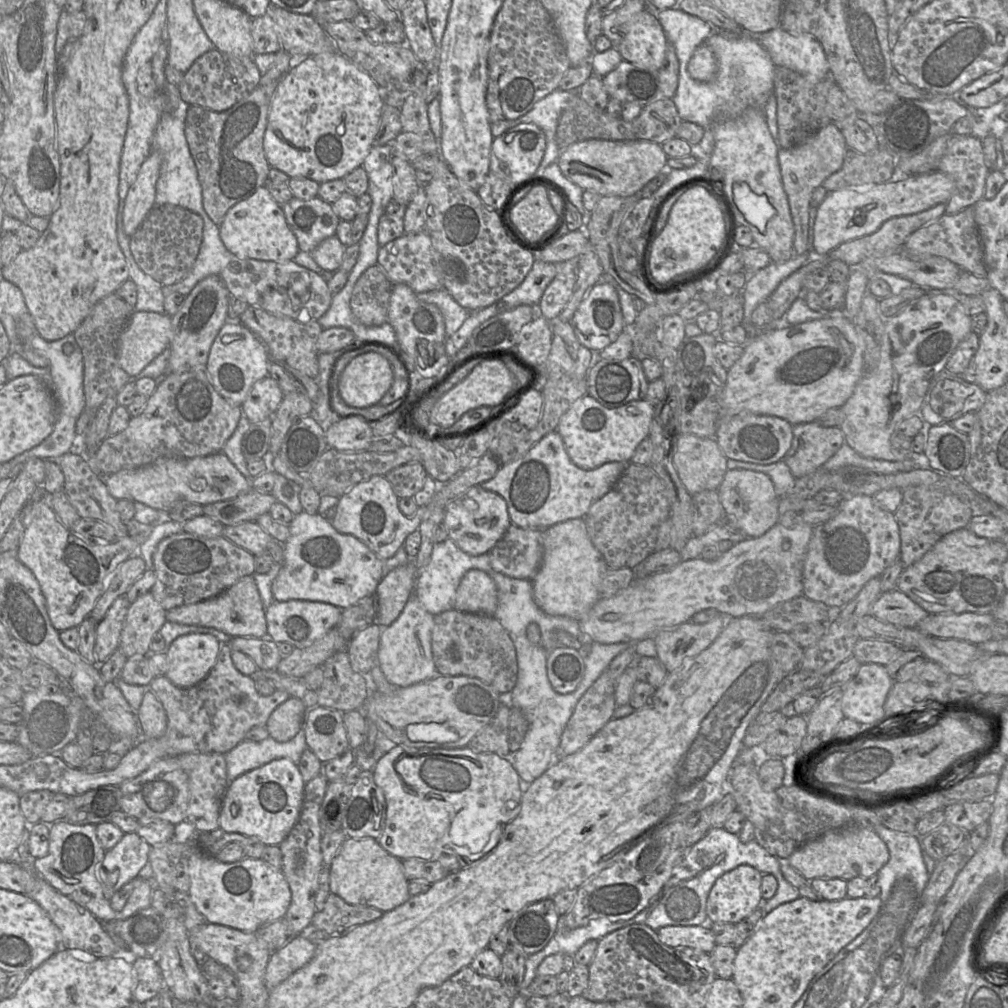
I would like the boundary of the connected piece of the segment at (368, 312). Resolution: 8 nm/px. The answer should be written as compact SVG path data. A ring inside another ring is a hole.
M378 264L362 273L350 299L352 313L358 322L365 326L380 326L388 321L392 285Z

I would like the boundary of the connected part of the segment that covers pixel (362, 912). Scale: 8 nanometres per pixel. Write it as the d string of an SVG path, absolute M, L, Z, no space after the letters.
M330 893L324 908L316 912L311 925L328 935L341 934L352 927L380 918L383 912L366 905L350 904L338 895Z

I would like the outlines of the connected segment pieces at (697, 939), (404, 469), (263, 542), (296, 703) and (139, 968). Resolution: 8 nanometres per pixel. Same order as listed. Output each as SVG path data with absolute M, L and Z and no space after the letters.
M706 921L697 926L664 926L657 933L659 939L670 947L687 946L709 954L717 945Z
M420 462L399 466L385 475L399 499L413 497L423 488L428 476L424 465Z
M255 521L225 525L222 536L254 556L267 554L267 545L275 540Z
M290 696L273 710L265 724L270 738L278 742L294 738L303 727L307 710L300 699Z
M138 957L132 965L135 977L134 1001L145 1003L165 988L161 969L152 957Z

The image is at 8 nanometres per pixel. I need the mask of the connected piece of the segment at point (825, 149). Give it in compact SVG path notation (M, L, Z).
M830 122L802 144L792 148L779 148L778 161L780 164L782 184L788 197L790 212L794 224L794 253L801 255L809 249L808 228L809 209L813 191L821 186L825 179L841 169L845 154L848 150L845 138L834 122Z

